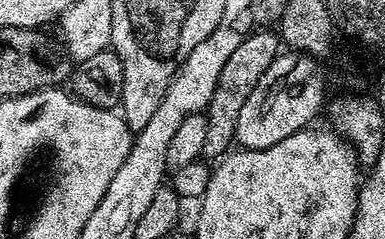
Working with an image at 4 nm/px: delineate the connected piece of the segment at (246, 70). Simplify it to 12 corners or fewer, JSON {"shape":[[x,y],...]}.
{"shape":[[275,31],[247,33],[228,56],[205,111],[202,153],[221,159],[262,73],[278,57]]}

